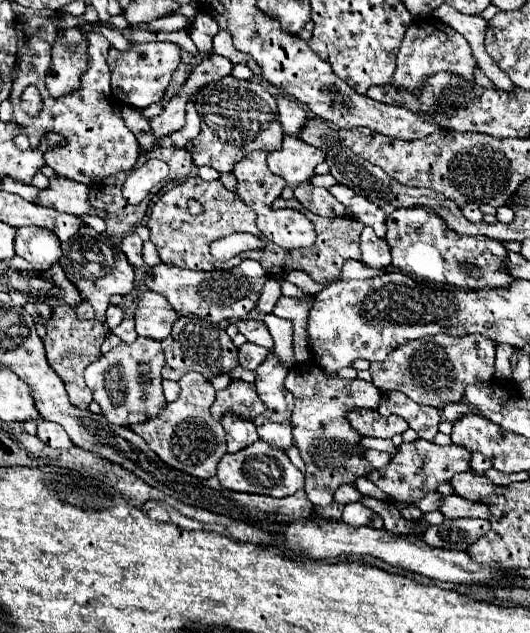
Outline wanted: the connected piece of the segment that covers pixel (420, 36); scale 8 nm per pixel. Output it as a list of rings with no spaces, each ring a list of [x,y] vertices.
[[[419,19],[407,29],[403,45],[397,51],[397,69],[393,73],[393,81],[401,89],[421,91],[423,79],[429,75],[435,75],[439,71],[451,71],[451,73],[461,75],[467,81],[471,81],[475,67],[477,67],[477,63],[469,51],[467,39],[461,33],[457,33],[453,27],[449,27],[437,19]]]

